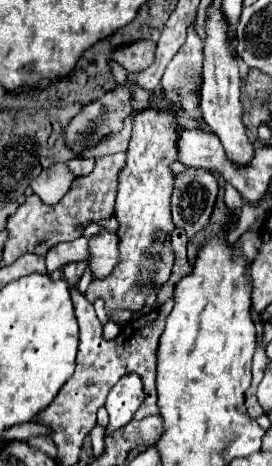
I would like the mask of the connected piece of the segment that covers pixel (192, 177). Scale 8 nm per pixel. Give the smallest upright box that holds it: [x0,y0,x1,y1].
[171,168,217,240]

